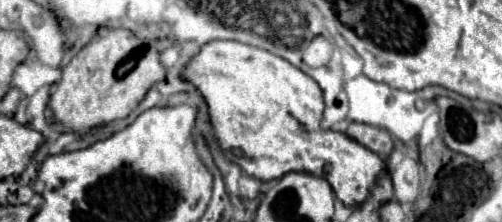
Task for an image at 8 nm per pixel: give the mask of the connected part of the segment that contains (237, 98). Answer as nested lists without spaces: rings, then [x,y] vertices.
[[[208,41],[206,45],[202,45],[198,55],[194,55],[182,69],[182,79],[192,83],[204,97],[214,137],[218,139],[224,155],[232,163],[240,165],[242,171],[250,177],[256,177],[260,181],[274,181],[290,171],[310,173],[326,179],[332,185],[336,197],[344,205],[352,205],[366,201],[370,195],[370,187],[376,183],[378,177],[386,173],[386,161],[382,157],[346,137],[344,133],[324,131],[320,127],[320,119],[324,113],[322,89],[310,75],[302,73],[298,67],[290,65],[286,59],[270,51],[238,41]]]

